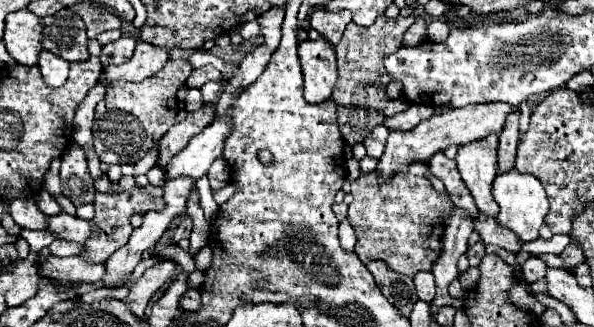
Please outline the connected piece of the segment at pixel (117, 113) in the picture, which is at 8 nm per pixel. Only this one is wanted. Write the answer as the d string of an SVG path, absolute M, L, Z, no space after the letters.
M171 49L169 61L161 71L147 77L141 83L115 81L107 87L107 95L95 107L95 123L93 123L93 141L95 151L101 163L107 165L123 165L139 161L149 149L153 149L165 131L175 125L177 117L177 89L185 84L193 67L188 61L190 55L185 49Z

